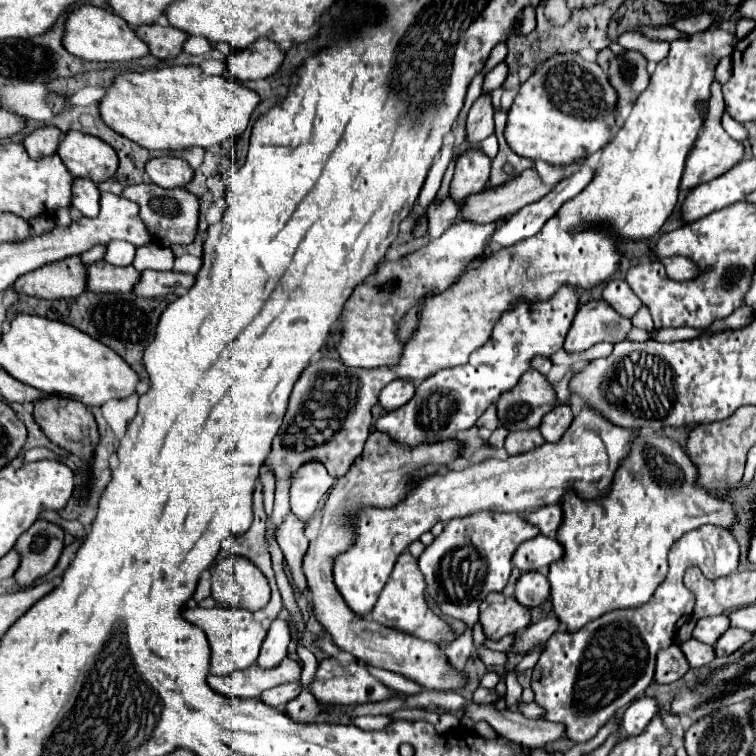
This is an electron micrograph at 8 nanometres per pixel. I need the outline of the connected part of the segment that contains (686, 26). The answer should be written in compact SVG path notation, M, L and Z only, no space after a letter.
M698 14L698 16L690 16L690 18L682 18L678 22L674 22L674 28L682 30L682 32L688 32L688 34L696 34L696 32L702 32L706 28L710 28L714 22L714 16L710 14Z

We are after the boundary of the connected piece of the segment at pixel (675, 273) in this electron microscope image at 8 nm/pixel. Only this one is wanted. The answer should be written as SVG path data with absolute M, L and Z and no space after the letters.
M672 256L672 258L664 258L662 260L666 266L666 272L670 274L670 280L682 282L682 280L690 280L698 274L698 268L694 266L692 260L680 258L680 256Z

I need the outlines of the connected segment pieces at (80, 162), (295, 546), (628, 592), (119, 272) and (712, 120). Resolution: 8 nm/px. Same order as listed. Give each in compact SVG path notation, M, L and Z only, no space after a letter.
M68 132L58 148L58 156L74 178L88 178L96 184L110 180L116 174L116 152L100 138Z
M290 514L284 524L278 528L278 544L284 552L286 564L290 568L290 578L294 588L302 594L308 590L306 576L302 570L302 560L308 548L308 540L304 536L304 522L300 522L294 514Z
M640 430L636 432L638 438L632 444L630 456L620 464L612 482L612 492L606 498L584 502L568 492L562 502L564 520L558 528L556 540L564 546L564 558L550 566L548 580L552 584L552 612L562 624L566 624L568 632L578 632L584 624L604 616L606 612L644 606L644 602L652 598L660 580L668 574L666 554L670 546L686 530L694 530L704 524L716 524L722 528L734 524L732 506L708 496L704 488L698 488L696 466L678 442L666 436L646 436Z
M94 262L86 266L86 290L92 292L130 292L138 282L140 272L134 266L112 266Z
M714 80L712 88L710 88L712 96L710 96L710 110L708 110L708 118L706 118L706 124L696 140L696 144L692 146L690 154L688 154L688 160L686 160L686 170L684 170L684 178L680 182L680 190L690 190L694 186L698 186L700 182L710 182L712 178L718 178L720 174L728 172L736 162L742 160L744 156L744 146L736 140L732 140L722 124L720 124L720 118L722 118L722 112L724 112L724 98L722 98L722 84L718 80Z

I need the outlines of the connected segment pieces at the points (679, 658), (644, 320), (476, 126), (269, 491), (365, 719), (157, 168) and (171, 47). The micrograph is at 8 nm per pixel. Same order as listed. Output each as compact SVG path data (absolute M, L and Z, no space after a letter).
M672 644L658 652L654 680L658 684L670 684L670 682L676 682L678 678L682 678L686 674L686 670L688 670L688 662L686 662L680 646Z
M642 304L640 312L636 312L636 316L632 318L632 322L636 324L636 328L644 328L644 330L652 330L652 328L654 328L654 324L652 324L652 316L650 316L646 304Z
M480 96L474 106L470 108L468 120L466 120L466 142L468 146L476 146L480 140L494 134L494 120L492 120L492 102L490 96Z
M270 471L261 475L260 481L263 484L264 507L267 516L270 516L274 505L274 490L275 490L275 477Z
M356 716L356 718L352 718L352 724L362 728L362 730L378 730L378 728L384 728L390 722L392 722L390 718L376 718L376 716Z
M154 158L146 164L152 182L164 188L184 188L194 178L192 166L182 158Z
M150 24L140 26L134 32L150 46L150 54L160 60L176 58L184 48L184 40L188 40L188 34L184 30L176 30L174 26Z

